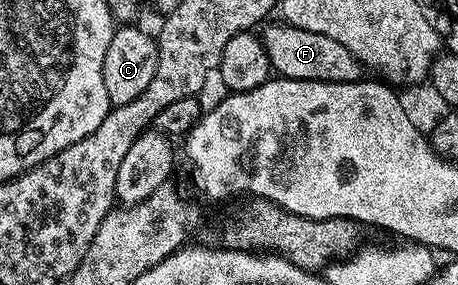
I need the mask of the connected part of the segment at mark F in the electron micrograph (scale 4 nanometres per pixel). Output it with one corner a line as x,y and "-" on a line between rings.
276,21
276,26
271,26
267,31
262,31
263,47
271,61
272,71
278,77
292,78
293,80
317,80
318,82
358,82
364,77
365,67
358,62
342,44
337,44
329,36
321,36
321,32
305,32
305,28
293,28
288,22

